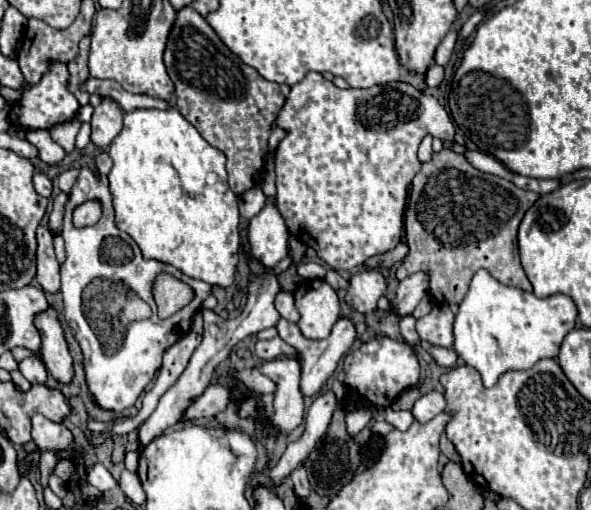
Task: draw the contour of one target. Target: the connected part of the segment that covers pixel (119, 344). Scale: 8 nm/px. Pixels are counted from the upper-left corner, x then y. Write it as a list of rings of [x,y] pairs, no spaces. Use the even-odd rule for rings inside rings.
[[[101,151],[95,157],[97,171],[91,171],[89,167],[83,167],[79,171],[79,177],[69,193],[67,205],[65,205],[65,219],[63,219],[63,239],[65,239],[65,261],[61,263],[61,293],[65,303],[65,319],[75,335],[75,339],[81,345],[83,351],[83,365],[87,375],[89,391],[93,393],[95,401],[103,409],[111,409],[115,413],[121,413],[123,409],[131,407],[145,385],[155,377],[155,373],[161,367],[161,357],[167,347],[171,347],[183,333],[189,331],[189,323],[193,313],[199,311],[201,301],[211,293],[211,285],[185,277],[181,271],[177,271],[171,265],[159,263],[159,261],[147,261],[141,257],[137,243],[123,235],[115,223],[113,223],[113,205],[111,205],[111,191],[107,185],[107,173],[111,169],[109,153]],[[87,199],[99,199],[103,205],[101,221],[93,227],[75,227],[71,221],[71,213],[77,205],[81,205]],[[161,273],[171,273],[173,277],[185,281],[195,297],[185,309],[179,309],[169,319],[159,319],[151,295],[153,281]],[[109,287],[127,287],[133,289],[145,303],[151,305],[153,315],[147,321],[133,321],[125,323],[121,321],[121,315],[117,315],[117,305],[113,305],[111,299],[119,299],[121,293],[111,291]]]

